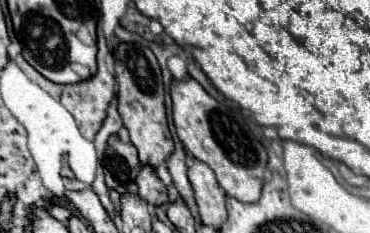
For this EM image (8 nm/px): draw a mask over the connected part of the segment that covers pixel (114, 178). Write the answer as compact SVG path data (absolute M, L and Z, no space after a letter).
M110 136L102 166L106 174L106 186L118 190L120 194L132 186L136 174L142 168L138 150L132 146L132 142L122 142L120 136Z

